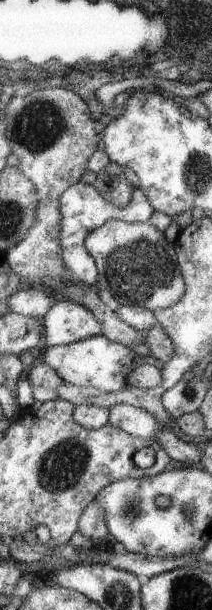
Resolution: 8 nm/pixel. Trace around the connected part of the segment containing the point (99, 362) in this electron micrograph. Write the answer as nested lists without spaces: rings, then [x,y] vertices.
[[[100,334],[70,345],[44,347],[38,361],[55,369],[67,383],[114,392],[130,387],[127,377],[132,373],[132,370],[135,370],[134,358],[136,356],[132,352],[132,348],[121,343],[111,342],[110,339]]]

